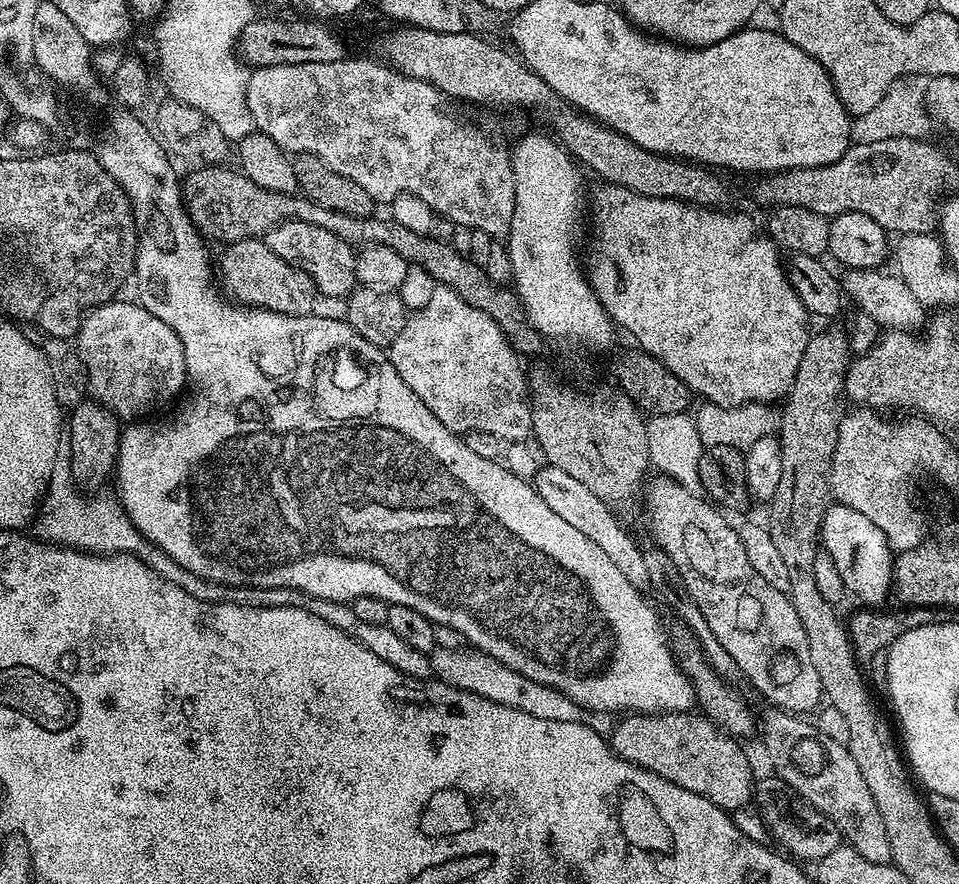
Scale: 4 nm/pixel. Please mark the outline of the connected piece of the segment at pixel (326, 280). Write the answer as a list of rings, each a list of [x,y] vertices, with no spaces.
[[[287,220],[274,226],[264,233],[263,242],[278,254],[288,264],[301,268],[315,284],[317,293],[321,296],[347,297],[352,289],[357,287],[356,257],[353,245],[342,242],[330,230],[322,230],[322,226],[312,226],[310,222]]]

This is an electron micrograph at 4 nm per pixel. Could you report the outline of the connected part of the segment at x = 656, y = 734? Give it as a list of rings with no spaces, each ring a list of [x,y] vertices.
[[[691,711],[625,715],[612,725],[610,733],[612,749],[626,762],[637,764],[647,772],[658,774],[682,786],[682,790],[702,794],[720,808],[733,810],[745,807],[754,796],[754,775],[752,776],[751,770],[748,769],[747,754],[740,749],[741,741],[721,730],[703,715],[700,715],[701,717],[692,715]]]

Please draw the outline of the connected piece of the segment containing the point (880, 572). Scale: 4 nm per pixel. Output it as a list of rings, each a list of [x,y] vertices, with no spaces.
[[[829,503],[828,507],[824,509],[824,517],[820,523],[819,543],[822,545],[823,551],[828,552],[830,558],[838,566],[844,587],[849,593],[853,592],[858,599],[864,600],[860,602],[865,605],[883,605],[880,603],[893,591],[894,553],[886,542],[886,534],[882,534],[882,530],[878,530],[878,526],[874,526],[874,522],[870,522],[870,518],[866,518],[866,514],[858,514],[858,510],[850,510],[850,506],[845,504]]]

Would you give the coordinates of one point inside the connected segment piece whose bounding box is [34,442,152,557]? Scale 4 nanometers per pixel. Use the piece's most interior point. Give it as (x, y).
(64, 518)

